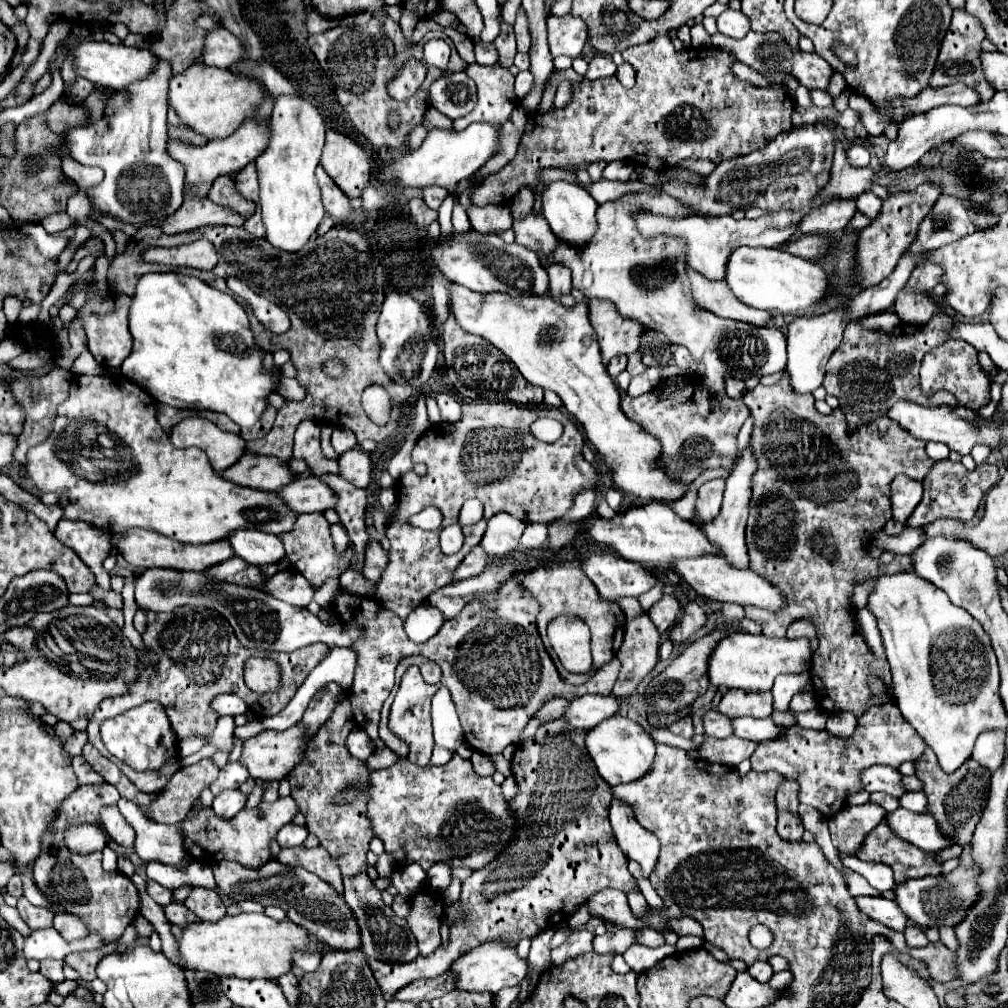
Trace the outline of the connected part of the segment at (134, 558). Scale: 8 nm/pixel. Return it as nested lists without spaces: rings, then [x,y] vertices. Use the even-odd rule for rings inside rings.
[[[128,530],[118,544],[118,552],[136,568],[176,568],[176,570],[206,570],[222,560],[230,560],[234,550],[226,540],[210,542],[210,544],[178,544],[178,540],[170,540],[168,536],[158,536],[158,532],[150,530]]]

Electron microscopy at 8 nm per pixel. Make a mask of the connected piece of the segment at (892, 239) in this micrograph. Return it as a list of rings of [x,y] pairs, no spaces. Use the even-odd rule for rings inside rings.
[[[922,184],[914,188],[914,192],[898,192],[898,196],[890,196],[888,200],[884,200],[878,218],[872,220],[872,224],[862,230],[858,240],[858,262],[860,262],[858,282],[864,288],[882,282],[894,270],[896,262],[906,252],[908,244],[914,240],[918,224],[930,212],[932,204],[938,200],[940,194],[942,194],[942,186]]]

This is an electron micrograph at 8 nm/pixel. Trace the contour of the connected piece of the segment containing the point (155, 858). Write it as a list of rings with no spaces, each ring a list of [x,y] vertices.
[[[122,797],[117,807],[126,822],[136,830],[134,850],[144,862],[162,862],[174,868],[186,866],[186,852],[182,848],[182,836],[178,830],[180,824],[156,824],[146,818],[136,804]]]

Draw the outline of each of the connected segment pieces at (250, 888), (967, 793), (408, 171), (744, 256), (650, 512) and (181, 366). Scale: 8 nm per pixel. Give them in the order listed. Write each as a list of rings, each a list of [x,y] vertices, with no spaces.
[[[278,860],[266,862],[258,870],[242,868],[236,862],[218,862],[214,864],[214,878],[222,894],[234,898],[236,902],[240,900],[256,900],[262,906],[280,906],[286,916],[310,930],[314,936],[324,940],[326,944],[334,948],[348,948],[348,950],[358,950],[360,948],[360,936],[358,936],[358,924],[352,914],[352,910],[346,906],[344,898],[340,898],[330,884],[314,876],[312,872],[300,868],[300,866],[286,866]]]
[[[930,748],[924,750],[924,754],[916,762],[916,776],[924,782],[924,792],[928,796],[928,812],[938,820],[940,830],[950,836],[958,838],[960,846],[966,846],[974,834],[974,828],[982,816],[982,810],[988,800],[990,792],[990,770],[976,764],[976,760],[966,760],[956,772],[946,774],[942,772],[934,752]]]
[[[486,122],[470,124],[466,130],[456,132],[456,130],[430,130],[424,144],[414,150],[414,152],[402,152],[400,158],[396,158],[392,164],[384,166],[382,172],[378,174],[380,182],[388,184],[402,184],[402,186],[442,186],[450,194],[458,194],[458,184],[464,178],[474,176],[492,156],[500,152],[500,128],[490,126]]]
[[[736,248],[728,262],[726,282],[734,296],[746,306],[784,316],[802,316],[808,308],[822,302],[828,290],[828,276],[818,264],[780,248]]]
[[[648,502],[630,508],[624,514],[616,514],[614,518],[596,518],[588,524],[588,534],[594,542],[610,546],[616,550],[622,558],[638,564],[652,564],[652,566],[666,566],[670,568],[674,560],[682,558],[694,558],[694,556],[706,556],[716,554],[722,556],[718,546],[710,544],[708,536],[700,526],[696,526],[690,520],[680,518],[670,506],[660,502]]]
[[[144,274],[130,306],[130,334],[134,348],[120,370],[158,402],[222,412],[242,428],[260,420],[274,380],[262,364],[262,348],[254,340],[244,306],[230,294],[186,274]]]

